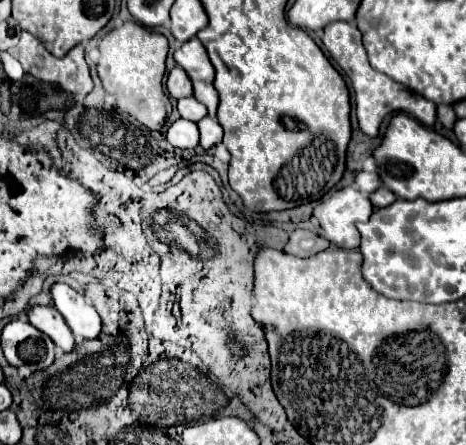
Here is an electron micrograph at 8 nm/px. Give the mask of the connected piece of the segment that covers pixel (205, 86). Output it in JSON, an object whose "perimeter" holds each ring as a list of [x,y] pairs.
{"perimeter":[[[193,37],[187,43],[183,43],[179,49],[175,49],[173,57],[175,57],[177,65],[183,67],[185,73],[189,75],[189,79],[193,83],[195,99],[199,99],[209,109],[211,119],[217,119],[219,95],[213,87],[215,69],[211,65],[209,57],[207,57],[207,51],[205,51],[203,43],[197,37]]]}

